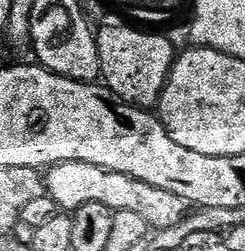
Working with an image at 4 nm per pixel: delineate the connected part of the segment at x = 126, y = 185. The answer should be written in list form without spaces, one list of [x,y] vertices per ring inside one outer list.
[[[63,161],[46,170],[45,193],[53,199],[55,206],[63,211],[80,209],[85,207],[85,203],[101,203],[115,211],[133,211],[141,215],[145,223],[149,223],[152,231],[177,227],[177,223],[185,220],[193,209],[188,201],[181,199],[181,195],[173,195],[173,191],[149,187],[149,183],[141,183],[141,179],[121,175],[121,171],[109,171],[93,163],[76,161]]]

